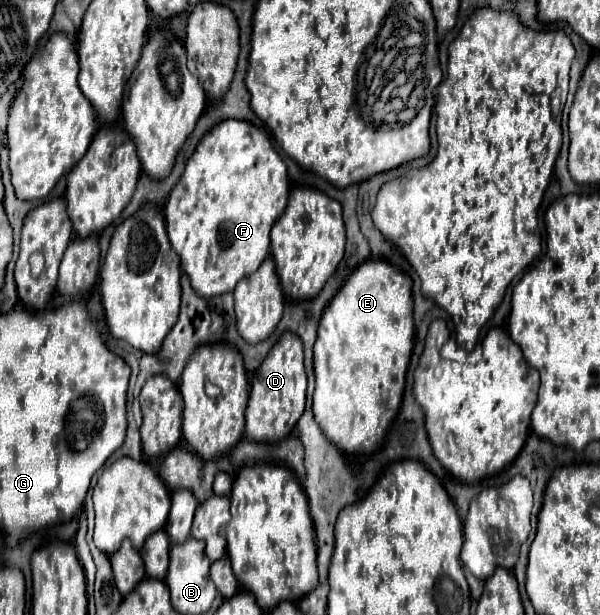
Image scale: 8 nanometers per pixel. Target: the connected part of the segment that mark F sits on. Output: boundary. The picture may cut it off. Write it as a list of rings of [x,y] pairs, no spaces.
[[[223,120],[219,122],[213,130],[209,130],[201,142],[197,144],[193,156],[187,160],[187,166],[185,166],[185,172],[181,174],[179,182],[175,184],[175,188],[171,190],[169,194],[169,200],[163,208],[163,214],[165,214],[165,226],[167,226],[167,234],[169,234],[169,242],[173,246],[173,250],[177,252],[177,256],[181,258],[181,268],[187,272],[189,280],[191,280],[191,286],[195,288],[197,294],[201,296],[217,296],[217,294],[227,294],[227,292],[233,292],[233,288],[243,280],[243,278],[249,278],[251,274],[255,274],[255,270],[261,266],[261,262],[267,258],[269,254],[269,232],[271,232],[271,226],[275,224],[275,220],[279,218],[279,214],[283,214],[285,210],[285,204],[287,204],[287,194],[289,194],[289,180],[287,180],[287,168],[285,168],[285,162],[281,160],[281,156],[275,152],[273,148],[273,142],[269,140],[267,132],[245,122],[245,120]]]

